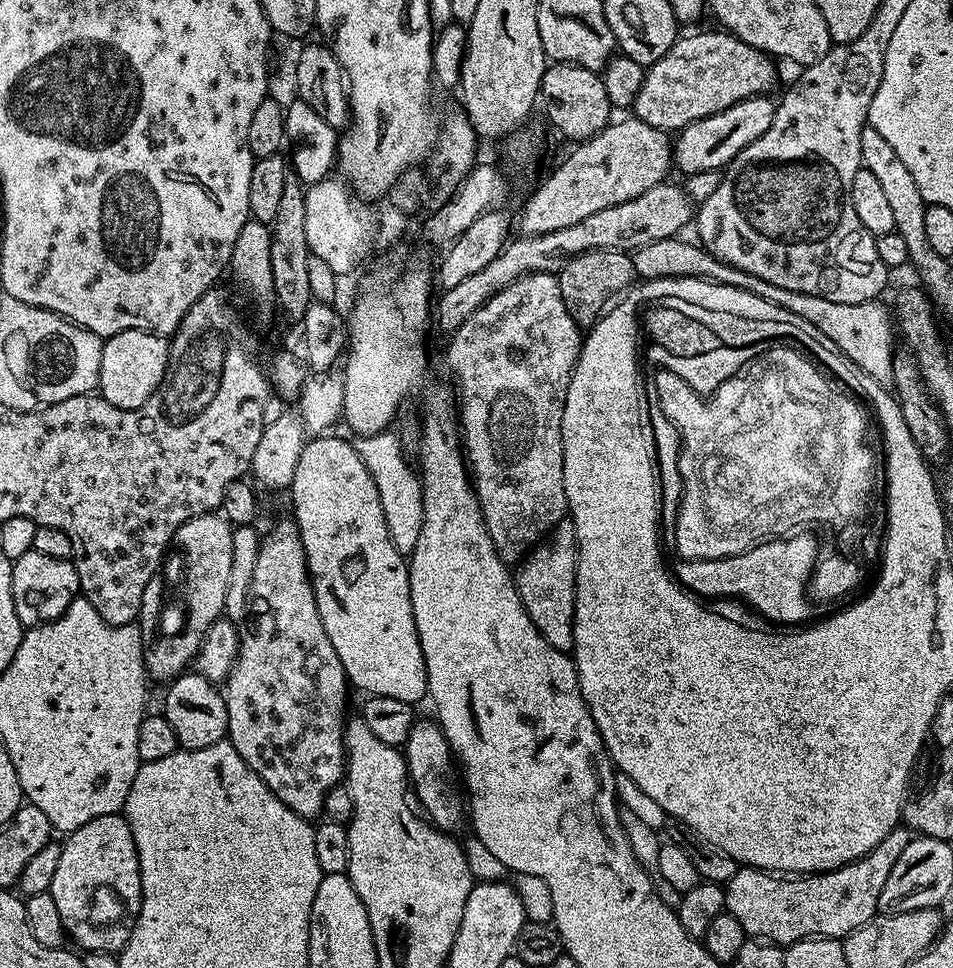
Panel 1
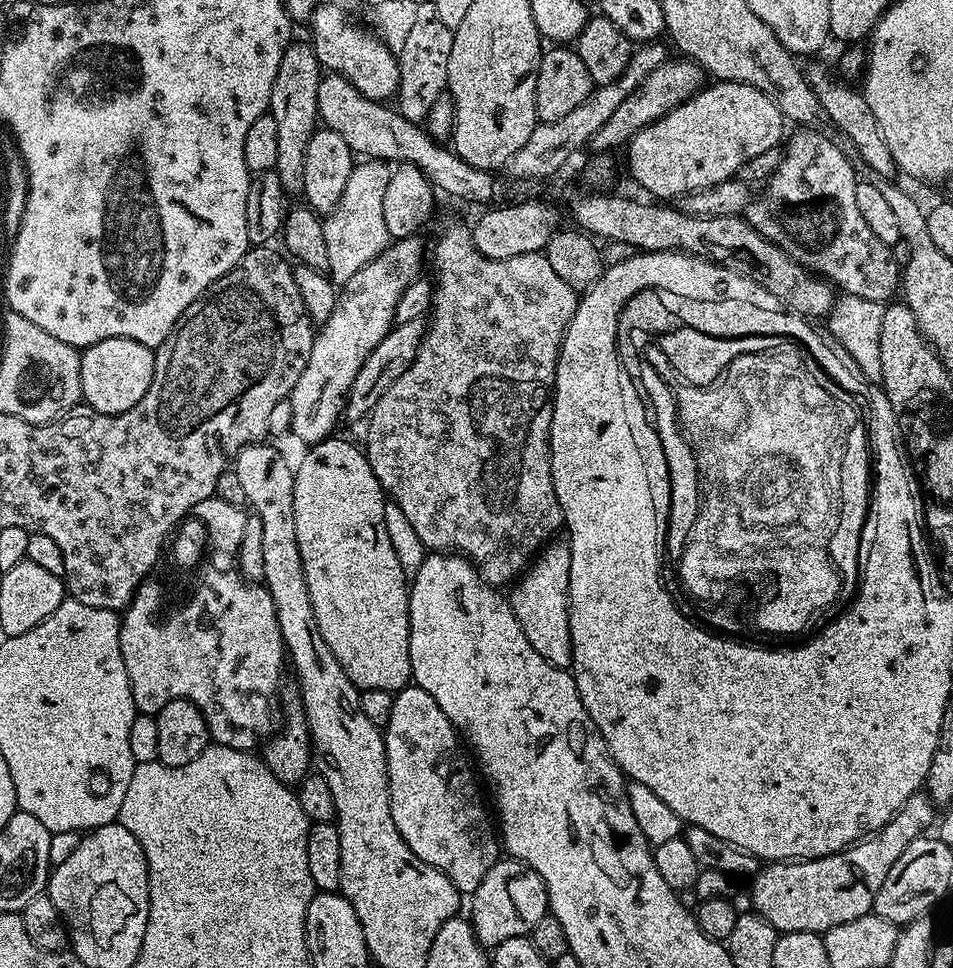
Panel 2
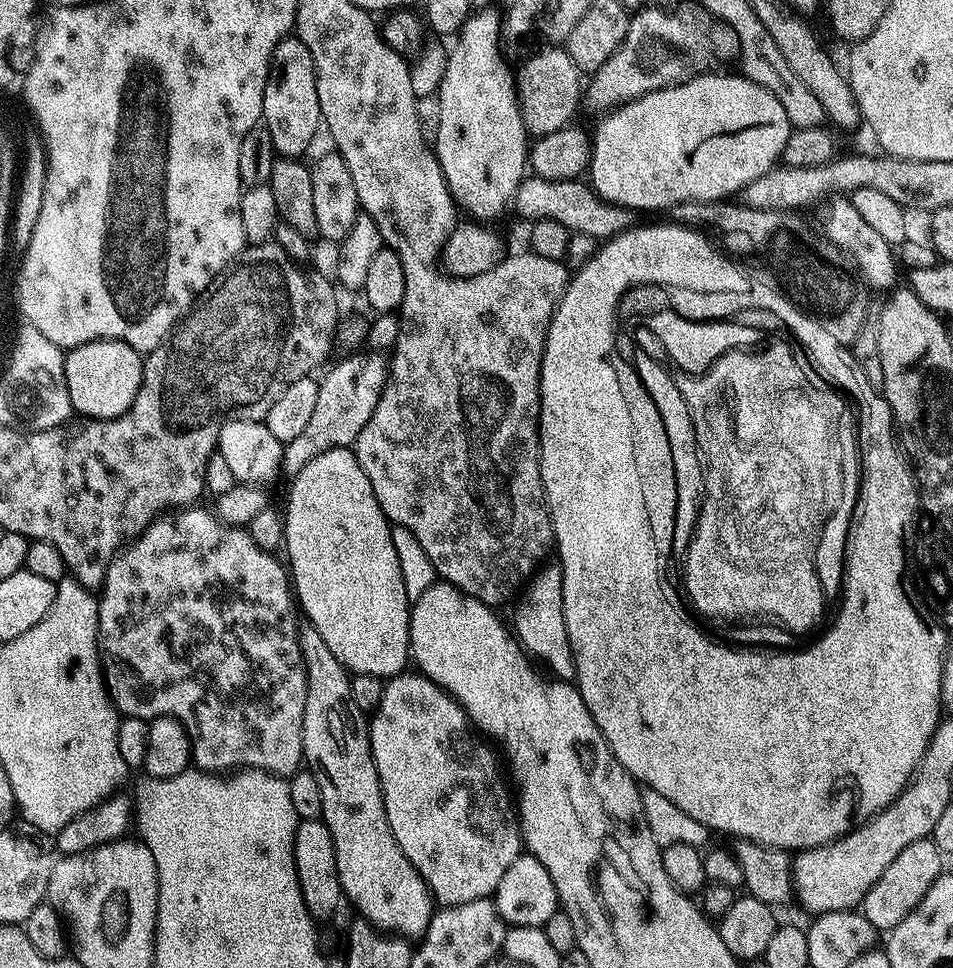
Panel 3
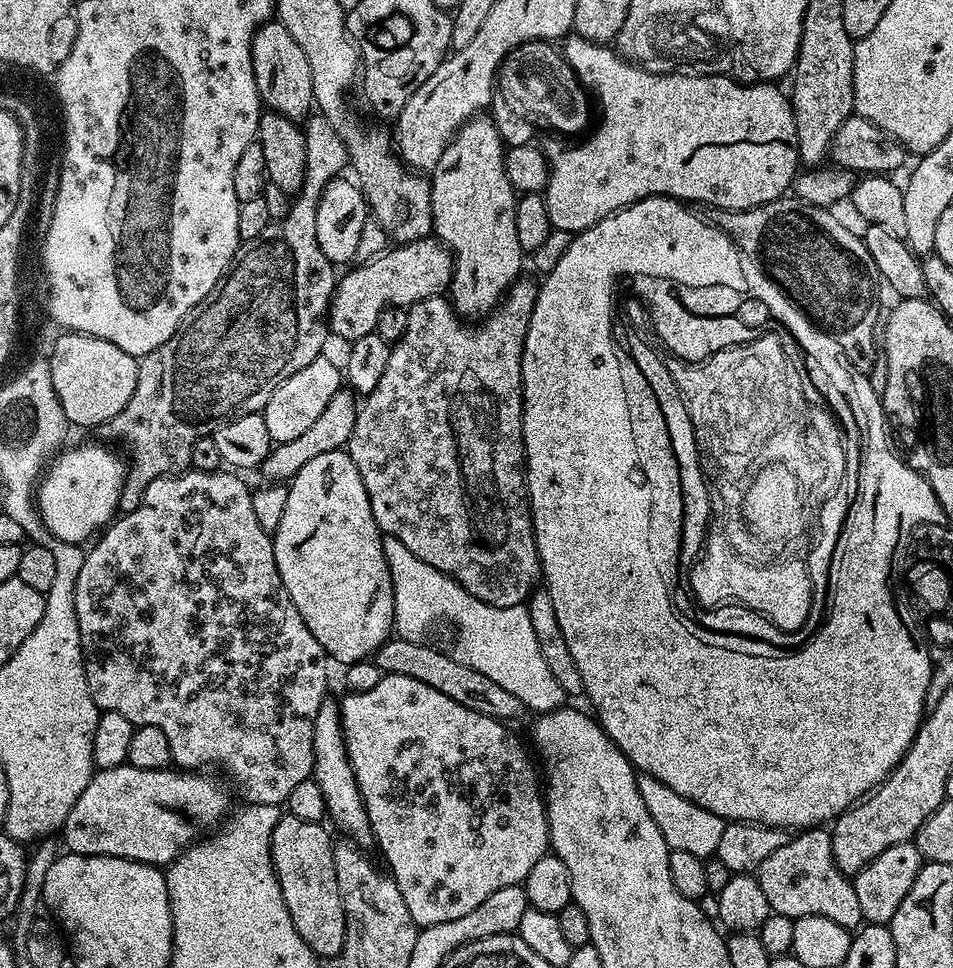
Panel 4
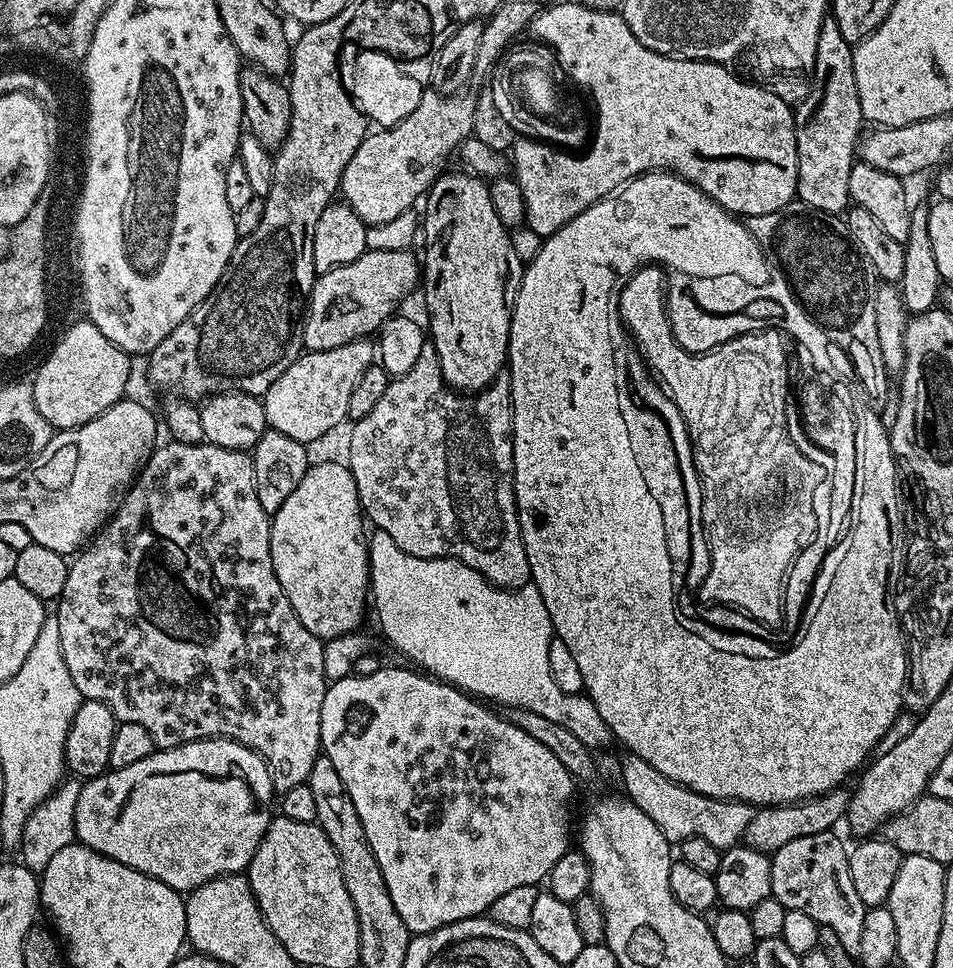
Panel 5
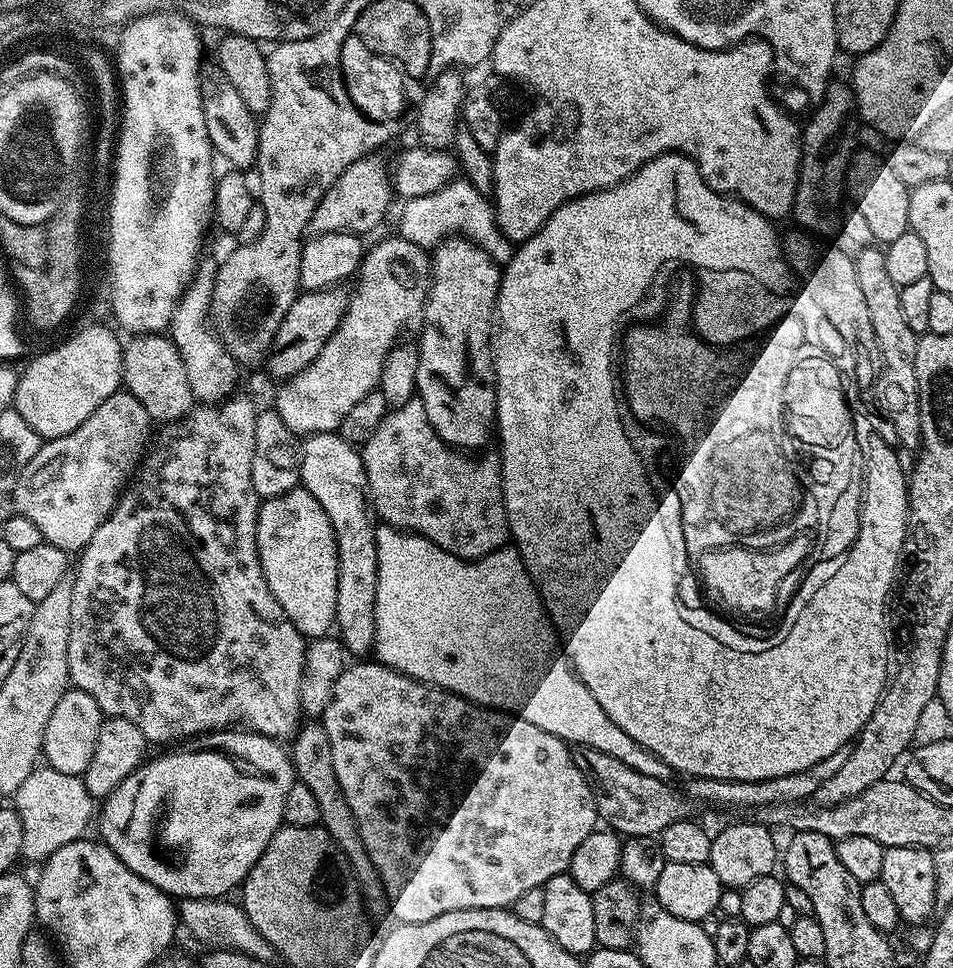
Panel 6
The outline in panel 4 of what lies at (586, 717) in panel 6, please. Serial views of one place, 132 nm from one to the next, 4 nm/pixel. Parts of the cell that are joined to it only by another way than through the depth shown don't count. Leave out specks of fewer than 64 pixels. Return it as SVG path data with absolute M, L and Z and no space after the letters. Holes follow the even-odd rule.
M384 536L384 553L394 586L394 632L399 639L423 641L435 624L456 624L456 641L450 647L450 655L458 662L510 690L510 694L523 702L525 709L532 711L533 708L533 713L553 712L565 703L562 686L558 686L542 659L542 650L524 604L490 606L474 598L474 594L467 592L457 580L410 554L410 550L393 536Z

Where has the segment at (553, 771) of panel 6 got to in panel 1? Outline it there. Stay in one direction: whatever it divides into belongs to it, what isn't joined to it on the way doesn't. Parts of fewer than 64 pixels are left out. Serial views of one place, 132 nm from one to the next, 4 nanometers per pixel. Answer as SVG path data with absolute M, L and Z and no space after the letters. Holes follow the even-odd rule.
M432 718L417 719L410 730L410 738L402 746L402 751L404 761L408 764L408 778L415 803L437 830L445 834L456 834L454 832L466 824L466 800L458 783L458 768L454 763L453 750L448 745L439 723Z

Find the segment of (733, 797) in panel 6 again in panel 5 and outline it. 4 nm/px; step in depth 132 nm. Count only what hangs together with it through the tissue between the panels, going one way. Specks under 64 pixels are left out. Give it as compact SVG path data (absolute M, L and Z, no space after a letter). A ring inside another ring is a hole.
M623 751L620 758L620 778L623 791L660 830L668 842L679 844L686 838L702 837L721 852L735 847L744 836L746 826L753 818L755 807L732 800L712 799L666 778L640 755Z

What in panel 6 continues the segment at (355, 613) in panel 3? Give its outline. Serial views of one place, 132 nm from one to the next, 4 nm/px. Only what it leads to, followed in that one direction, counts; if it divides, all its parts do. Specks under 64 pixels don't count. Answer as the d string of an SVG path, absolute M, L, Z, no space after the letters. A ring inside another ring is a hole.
M298 486L281 496L267 497L261 503L259 514L256 515L256 549L258 550L258 558L262 566L262 574L270 586L274 598L278 598L278 606L282 606L286 618L290 618L290 622L294 622L294 626L305 638L329 635L336 623L335 603L337 601L338 589L338 554L336 553L334 528L331 526L330 518L327 517L326 511L318 504L318 499L314 498L314 495L310 494L303 486Z

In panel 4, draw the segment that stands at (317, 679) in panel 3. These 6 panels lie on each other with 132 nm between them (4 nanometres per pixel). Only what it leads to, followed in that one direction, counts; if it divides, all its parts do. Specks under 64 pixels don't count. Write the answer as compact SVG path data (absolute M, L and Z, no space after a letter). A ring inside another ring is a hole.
M325 698L318 710L318 718L314 718L314 758L316 761L312 767L312 776L318 786L322 786L322 798L326 798L330 820L344 831L341 833L345 837L355 840L357 845L371 845L373 838L370 818L366 814L364 799L358 790L358 782L346 754L344 733L340 731L340 706L332 698Z

